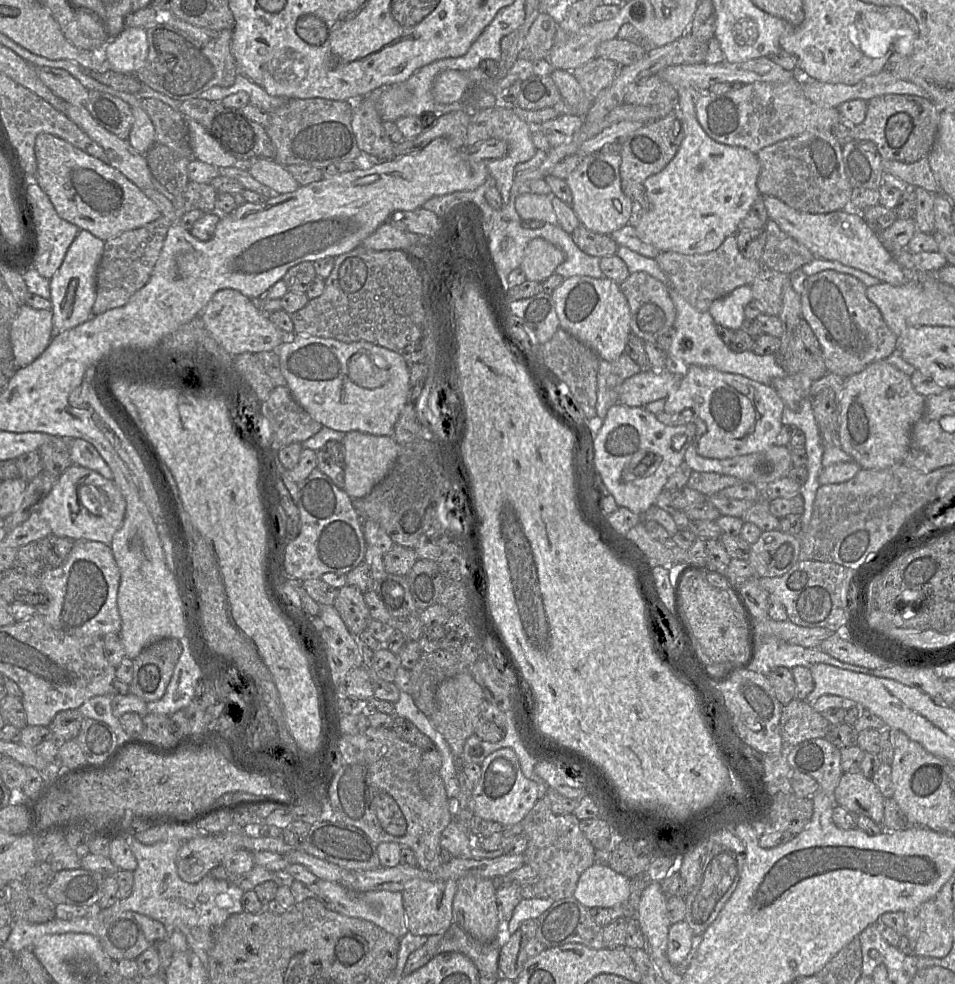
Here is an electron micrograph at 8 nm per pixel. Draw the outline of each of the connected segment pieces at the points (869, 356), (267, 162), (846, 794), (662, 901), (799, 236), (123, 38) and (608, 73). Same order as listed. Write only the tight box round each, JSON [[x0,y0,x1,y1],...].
[[801,270,897,378],[248,159,300,194],[833,772,884,825],[635,882,670,953],[763,197,908,286],[106,28,148,75],[571,56,619,102]]

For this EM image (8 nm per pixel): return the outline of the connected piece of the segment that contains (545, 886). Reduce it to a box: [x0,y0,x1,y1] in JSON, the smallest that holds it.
[522,798,596,901]

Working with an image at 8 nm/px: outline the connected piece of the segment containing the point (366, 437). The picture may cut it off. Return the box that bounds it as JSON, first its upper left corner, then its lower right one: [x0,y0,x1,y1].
[344,431,400,499]

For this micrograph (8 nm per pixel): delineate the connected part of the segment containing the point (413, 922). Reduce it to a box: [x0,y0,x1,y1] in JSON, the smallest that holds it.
[402,879,457,936]

